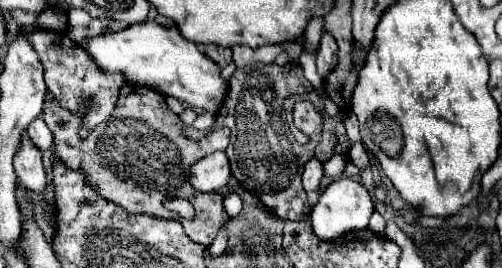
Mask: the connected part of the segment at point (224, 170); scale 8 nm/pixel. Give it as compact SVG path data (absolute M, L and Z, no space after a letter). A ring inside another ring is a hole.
M214 152L190 168L190 184L200 192L224 188L230 176L230 162L224 152Z

